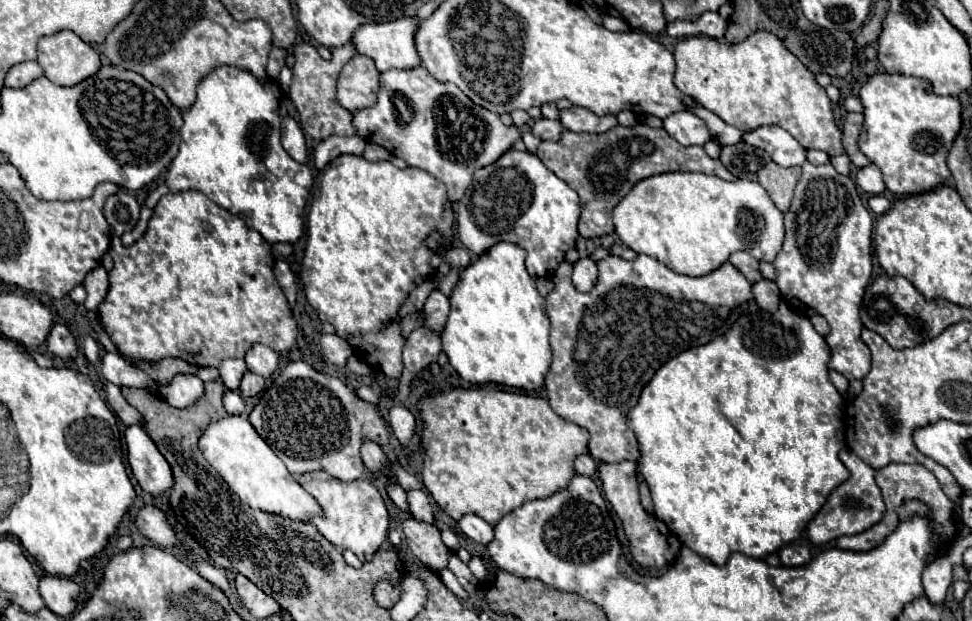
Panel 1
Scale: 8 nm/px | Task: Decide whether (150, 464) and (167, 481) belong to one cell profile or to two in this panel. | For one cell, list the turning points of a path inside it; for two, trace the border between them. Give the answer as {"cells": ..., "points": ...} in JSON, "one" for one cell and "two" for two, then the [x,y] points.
{"cells":"one","points":[[160,469]]}

